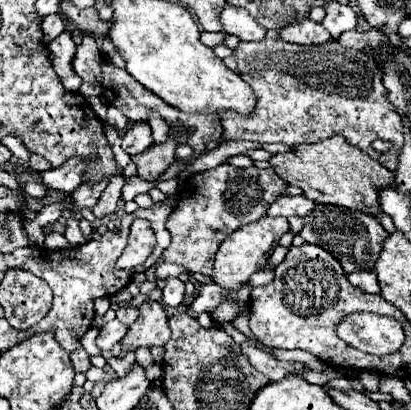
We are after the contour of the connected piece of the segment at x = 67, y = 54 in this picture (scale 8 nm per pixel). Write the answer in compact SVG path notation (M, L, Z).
M63 32L55 40L49 42L49 52L51 52L51 64L61 78L63 86L69 92L77 92L81 86L79 76L75 76L75 70L71 68L71 60L75 58L75 42L69 32Z

